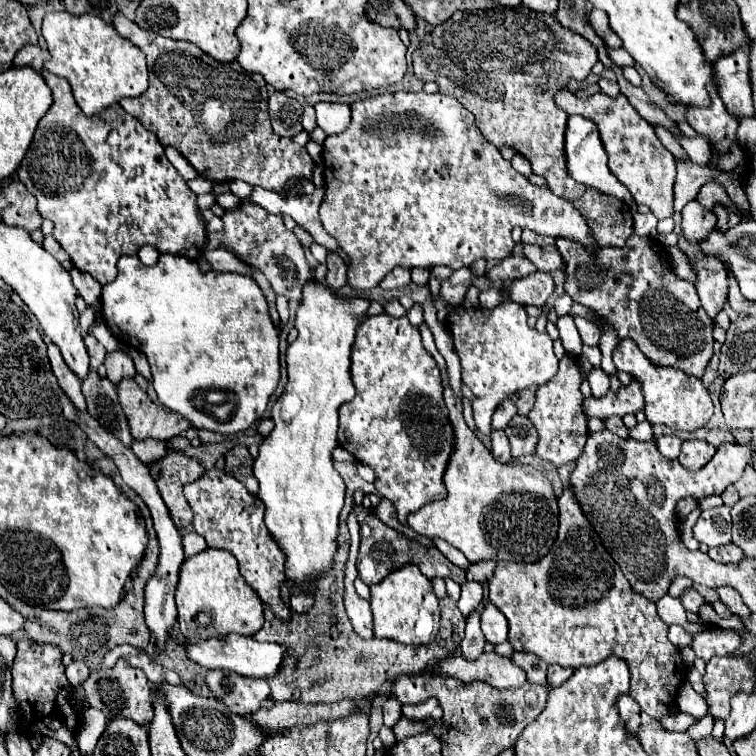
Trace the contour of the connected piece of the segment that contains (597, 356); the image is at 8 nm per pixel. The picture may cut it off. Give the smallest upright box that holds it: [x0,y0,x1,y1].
[582,345,602,367]

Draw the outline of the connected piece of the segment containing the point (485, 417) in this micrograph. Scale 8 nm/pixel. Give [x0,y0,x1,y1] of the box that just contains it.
[446,301,558,437]

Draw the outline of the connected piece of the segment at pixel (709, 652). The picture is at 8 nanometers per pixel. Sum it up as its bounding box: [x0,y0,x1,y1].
[692,629,740,661]

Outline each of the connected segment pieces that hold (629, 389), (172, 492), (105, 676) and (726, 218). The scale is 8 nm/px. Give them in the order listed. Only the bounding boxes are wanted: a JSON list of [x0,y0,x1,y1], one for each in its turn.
[[582,377,644,419],[150,451,206,529],[80,657,154,725],[714,205,740,233]]

